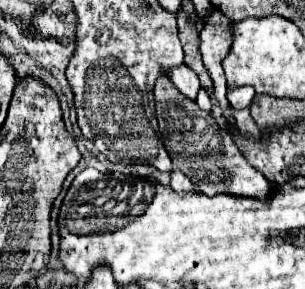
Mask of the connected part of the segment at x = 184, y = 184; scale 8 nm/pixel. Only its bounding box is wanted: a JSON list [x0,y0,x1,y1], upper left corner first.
[171,170,195,192]

